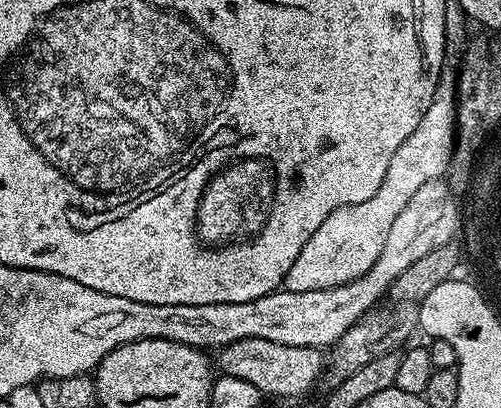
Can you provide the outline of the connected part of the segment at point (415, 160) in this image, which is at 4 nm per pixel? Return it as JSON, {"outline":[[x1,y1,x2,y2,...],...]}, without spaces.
{"outline":[[446,70,438,78,436,94,432,94,432,102,428,102,424,118,420,118,416,130,412,130,412,134,400,142,396,154,392,154,392,162,388,162,388,174,384,174,380,190,364,202,332,210,332,214,320,222,316,234,304,242,296,262,292,262,292,270,288,270,284,281,285,291,328,290,344,286,372,270,376,258,380,258,380,250,384,250,384,241,388,239,388,230,392,230,392,222,396,222,400,210,408,206,412,194,416,194,420,186,439,179,443,175,441,172,451,167,456,118,456,76,453,71]]}

